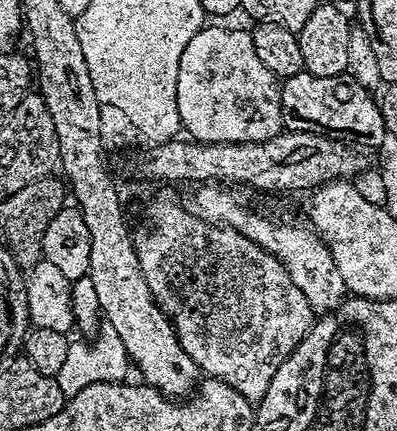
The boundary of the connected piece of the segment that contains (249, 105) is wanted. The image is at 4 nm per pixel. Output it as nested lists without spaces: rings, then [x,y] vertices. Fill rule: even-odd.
[[[204,26],[194,35],[192,42],[188,42],[188,46],[184,46],[184,54],[180,58],[180,74],[176,82],[176,106],[180,110],[183,129],[185,129],[195,141],[202,141],[204,143],[232,142],[233,144],[243,144],[244,142],[264,142],[268,138],[278,135],[284,128],[282,123],[280,84],[275,76],[268,70],[268,66],[264,66],[264,62],[260,62],[260,54],[256,54],[253,35],[251,35],[249,31],[241,32],[238,28],[210,27],[211,26]]]

